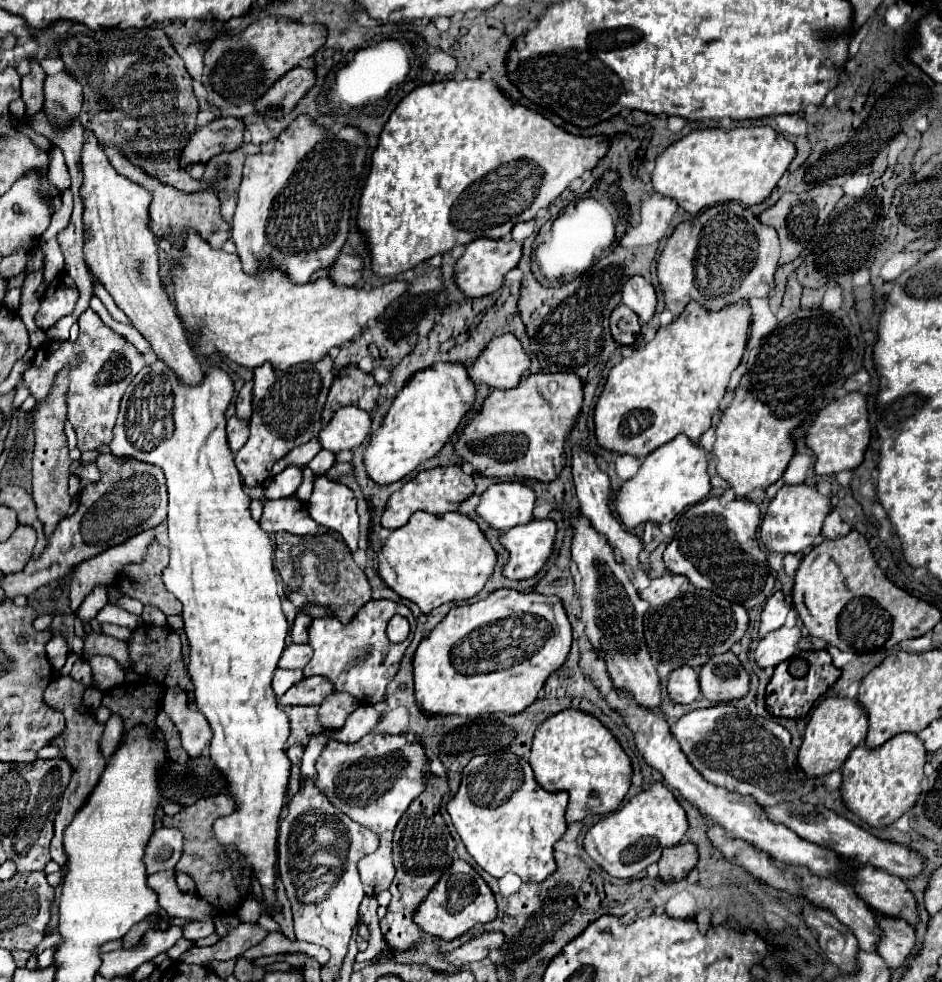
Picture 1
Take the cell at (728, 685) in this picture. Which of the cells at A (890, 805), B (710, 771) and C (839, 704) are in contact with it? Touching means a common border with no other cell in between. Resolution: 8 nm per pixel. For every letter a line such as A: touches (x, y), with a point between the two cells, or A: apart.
A: apart
B: touches (723, 701)
C: apart

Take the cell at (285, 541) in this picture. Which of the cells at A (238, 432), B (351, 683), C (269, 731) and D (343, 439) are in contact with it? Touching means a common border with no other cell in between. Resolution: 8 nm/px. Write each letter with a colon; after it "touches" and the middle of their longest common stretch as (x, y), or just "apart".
A: apart
B: touches (353, 617)
C: touches (274, 557)
D: apart

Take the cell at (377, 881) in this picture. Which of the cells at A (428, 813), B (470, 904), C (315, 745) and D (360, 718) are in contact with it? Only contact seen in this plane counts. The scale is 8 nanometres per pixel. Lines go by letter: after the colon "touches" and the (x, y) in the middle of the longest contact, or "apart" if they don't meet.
A: touches (397, 823)
B: apart
C: touches (319, 756)
D: touches (351, 742)

